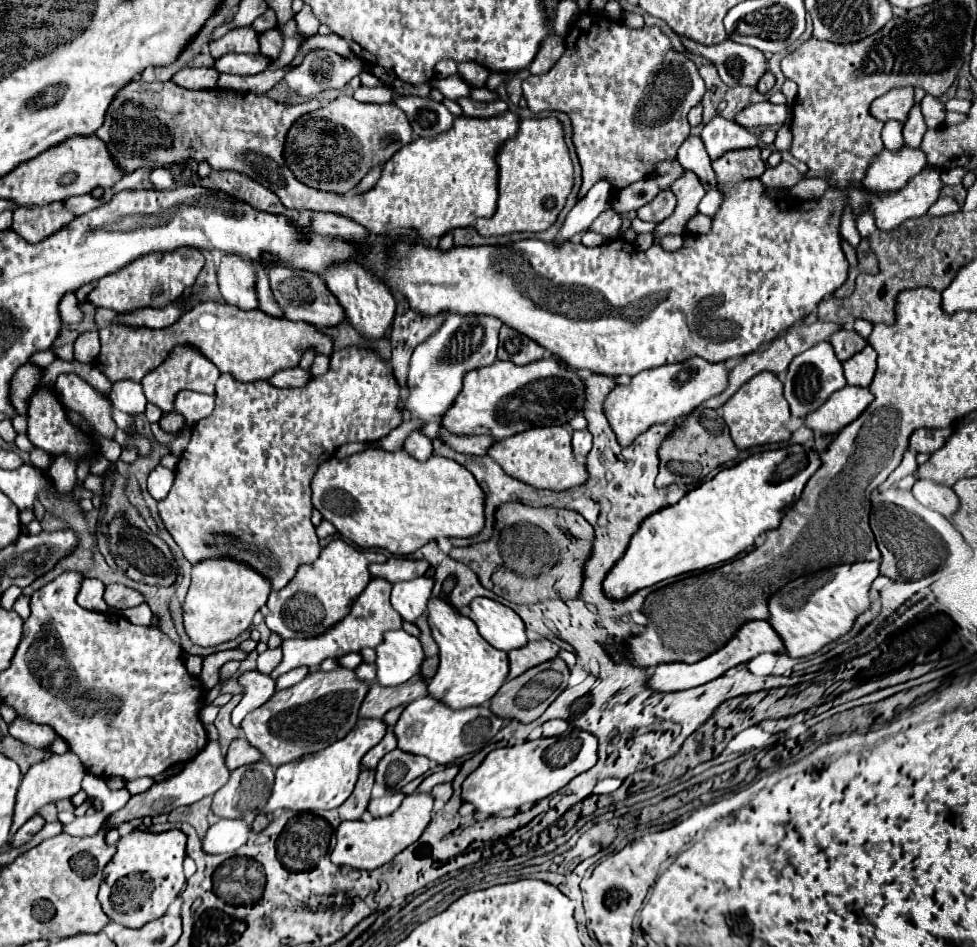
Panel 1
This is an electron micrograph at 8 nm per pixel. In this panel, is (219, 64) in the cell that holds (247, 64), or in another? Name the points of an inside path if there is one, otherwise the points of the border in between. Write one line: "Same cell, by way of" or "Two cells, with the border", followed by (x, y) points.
Same cell, by way of (233, 62)

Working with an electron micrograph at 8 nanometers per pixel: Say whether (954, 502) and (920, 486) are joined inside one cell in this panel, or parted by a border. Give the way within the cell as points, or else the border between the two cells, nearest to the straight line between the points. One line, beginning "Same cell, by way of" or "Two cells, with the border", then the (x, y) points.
Same cell, by way of (949, 506)

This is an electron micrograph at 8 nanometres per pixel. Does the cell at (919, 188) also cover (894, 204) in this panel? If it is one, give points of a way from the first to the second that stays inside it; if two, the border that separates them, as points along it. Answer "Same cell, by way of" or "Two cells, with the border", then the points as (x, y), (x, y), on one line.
Same cell, by way of (911, 205)

